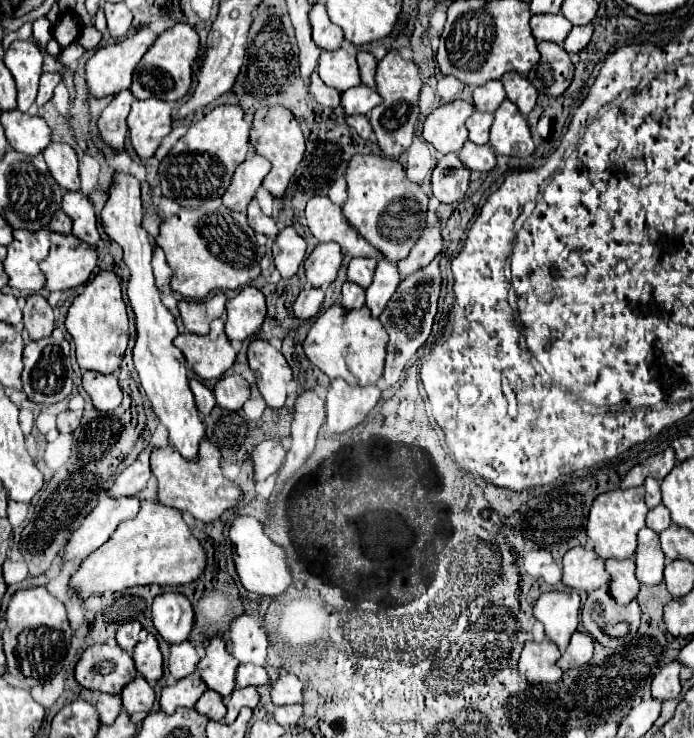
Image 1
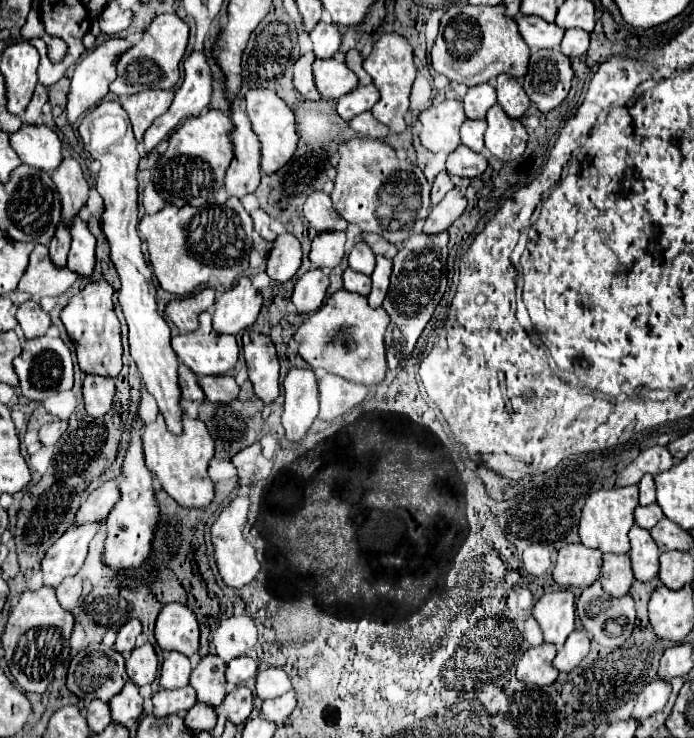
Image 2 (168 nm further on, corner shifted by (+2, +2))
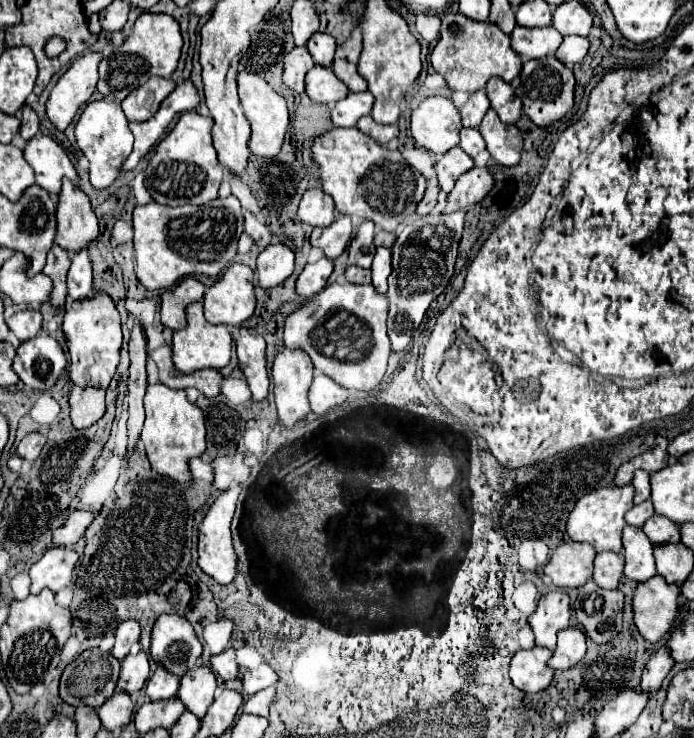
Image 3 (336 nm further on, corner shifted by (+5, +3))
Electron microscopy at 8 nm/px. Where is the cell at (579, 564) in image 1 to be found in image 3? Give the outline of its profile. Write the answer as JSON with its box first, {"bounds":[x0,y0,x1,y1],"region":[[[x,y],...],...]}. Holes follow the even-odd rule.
{"bounds":[545,541,595,587],"region":[[[567,541],[555,549],[549,563],[545,565],[545,575],[551,577],[551,581],[561,587],[581,587],[593,573],[593,559],[595,549],[587,543]]]}

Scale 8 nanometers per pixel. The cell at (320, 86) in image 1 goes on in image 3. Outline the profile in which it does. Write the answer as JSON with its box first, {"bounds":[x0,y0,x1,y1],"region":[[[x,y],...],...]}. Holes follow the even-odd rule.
{"bounds":[283,47,315,93],"region":[[[295,47],[291,53],[285,55],[283,59],[283,65],[285,65],[285,71],[283,71],[283,83],[297,91],[297,93],[305,93],[305,75],[307,71],[315,65],[313,63],[313,57],[309,55],[309,51],[305,47]]]}

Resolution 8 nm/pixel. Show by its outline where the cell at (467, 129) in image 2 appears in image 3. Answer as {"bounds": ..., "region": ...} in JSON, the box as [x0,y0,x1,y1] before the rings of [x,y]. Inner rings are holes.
{"bounds":[459,127,485,157],"region":[[[475,127],[461,129],[461,143],[459,145],[469,157],[477,157],[481,151],[485,151],[485,141],[483,141],[479,129],[475,129]]]}

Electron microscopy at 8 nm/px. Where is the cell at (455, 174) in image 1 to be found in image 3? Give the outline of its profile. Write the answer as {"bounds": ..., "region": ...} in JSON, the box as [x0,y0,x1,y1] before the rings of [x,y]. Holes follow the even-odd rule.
{"bounds":[416,185,439,216],"region":[[[433,185],[426,189],[422,200],[417,205],[416,213],[420,216],[427,215],[437,205],[437,197],[439,197],[439,187]]]}

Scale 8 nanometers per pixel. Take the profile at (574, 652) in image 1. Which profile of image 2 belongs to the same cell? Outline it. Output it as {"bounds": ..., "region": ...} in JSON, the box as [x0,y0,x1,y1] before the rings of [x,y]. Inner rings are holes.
{"bounds":[554,630,590,672],"region":[[[574,630],[568,636],[562,650],[558,650],[558,654],[554,658],[554,666],[560,672],[570,672],[580,664],[580,660],[588,654],[588,650],[590,650],[590,638],[586,636],[586,632]]]}

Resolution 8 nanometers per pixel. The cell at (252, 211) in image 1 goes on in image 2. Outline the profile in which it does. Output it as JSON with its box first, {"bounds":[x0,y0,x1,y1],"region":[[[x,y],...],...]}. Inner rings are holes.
{"bounds":[250,210,276,242],"region":[[[252,210],[250,216],[252,216],[252,220],[254,220],[254,230],[256,230],[264,240],[274,242],[274,240],[276,240],[276,234],[268,228],[268,226],[270,226],[270,216],[268,216],[266,212],[262,212],[262,210]]]}

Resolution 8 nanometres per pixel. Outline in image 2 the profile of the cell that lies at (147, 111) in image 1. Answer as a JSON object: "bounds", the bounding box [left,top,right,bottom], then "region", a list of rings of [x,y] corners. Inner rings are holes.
{"bounds":[122,90,174,142],"region":[[[142,90],[122,104],[130,116],[134,136],[138,142],[142,142],[142,136],[146,128],[154,122],[154,118],[158,118],[170,108],[172,98],[174,90]]]}

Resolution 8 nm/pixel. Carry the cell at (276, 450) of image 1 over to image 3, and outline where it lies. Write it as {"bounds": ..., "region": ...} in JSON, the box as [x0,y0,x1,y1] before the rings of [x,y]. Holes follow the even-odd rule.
{"bounds":[213,453,251,491],"region":[[[235,453],[235,455],[227,455],[227,457],[219,457],[213,463],[213,471],[215,471],[215,489],[225,491],[229,489],[229,485],[233,481],[243,483],[249,479],[251,475],[251,467],[245,465],[245,455],[243,453]]]}

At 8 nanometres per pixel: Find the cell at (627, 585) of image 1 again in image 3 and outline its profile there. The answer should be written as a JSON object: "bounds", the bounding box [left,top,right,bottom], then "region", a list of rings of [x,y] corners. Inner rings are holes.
{"bounds":[593,551,623,589],"region":[[[613,551],[597,553],[595,557],[595,571],[593,579],[601,589],[617,589],[619,579],[623,577],[623,555]]]}

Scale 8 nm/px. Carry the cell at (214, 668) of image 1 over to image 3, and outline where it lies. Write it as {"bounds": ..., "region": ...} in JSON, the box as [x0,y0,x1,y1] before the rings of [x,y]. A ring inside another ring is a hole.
{"bounds":[177,665,217,717],"region":[[[205,665],[189,669],[183,675],[177,697],[187,705],[187,711],[195,713],[197,717],[203,717],[215,699],[215,689],[217,689],[217,679],[213,671]]]}

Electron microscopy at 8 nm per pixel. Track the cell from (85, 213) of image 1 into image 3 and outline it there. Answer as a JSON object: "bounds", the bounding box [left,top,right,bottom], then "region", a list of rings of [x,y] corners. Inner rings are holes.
{"bounds":[67,249,93,299],"region":[[[87,249],[73,253],[71,269],[67,275],[67,287],[73,299],[83,299],[89,295],[93,285],[91,285],[91,259],[87,255]]]}

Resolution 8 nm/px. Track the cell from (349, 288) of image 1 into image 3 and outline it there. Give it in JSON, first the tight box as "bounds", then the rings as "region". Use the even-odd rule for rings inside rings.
{"bounds":[345,267,371,285],"region":[[[347,267],[345,269],[345,279],[349,283],[367,285],[367,283],[371,283],[371,271],[369,269],[361,269],[361,267]]]}

